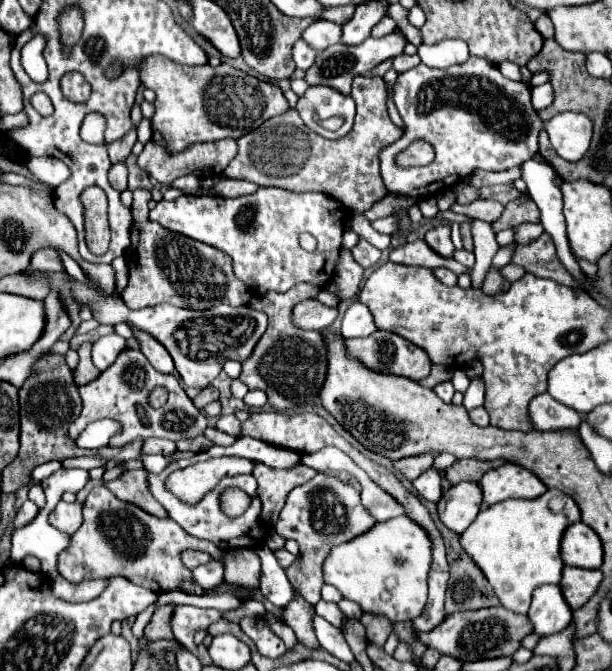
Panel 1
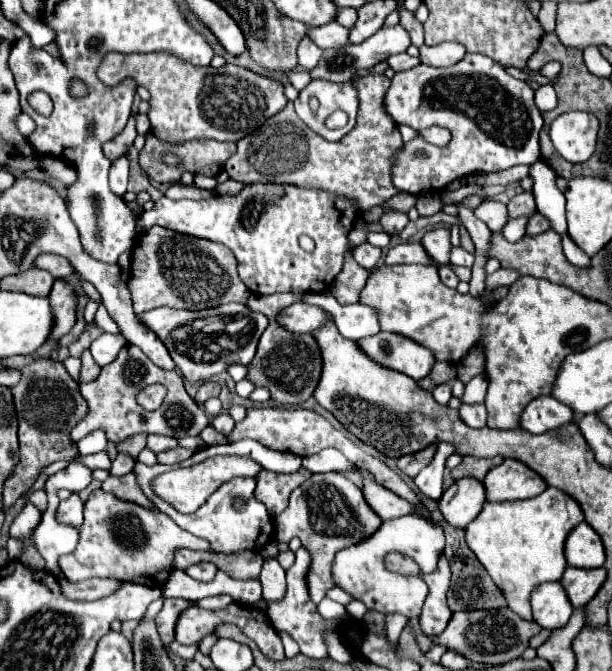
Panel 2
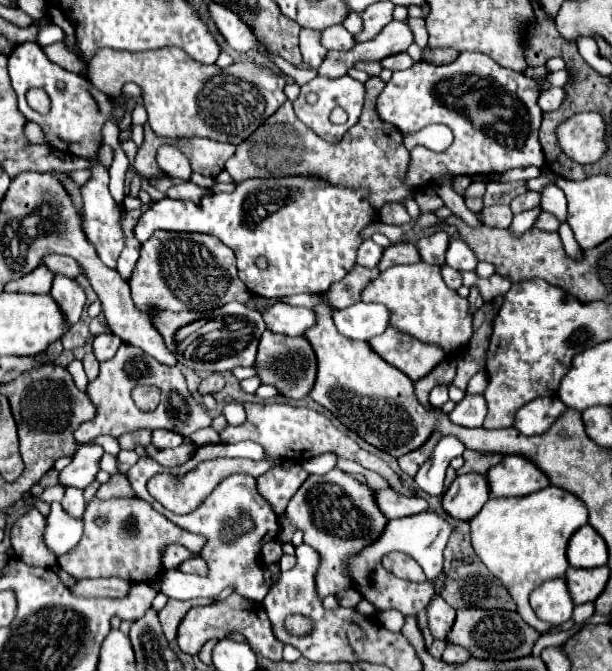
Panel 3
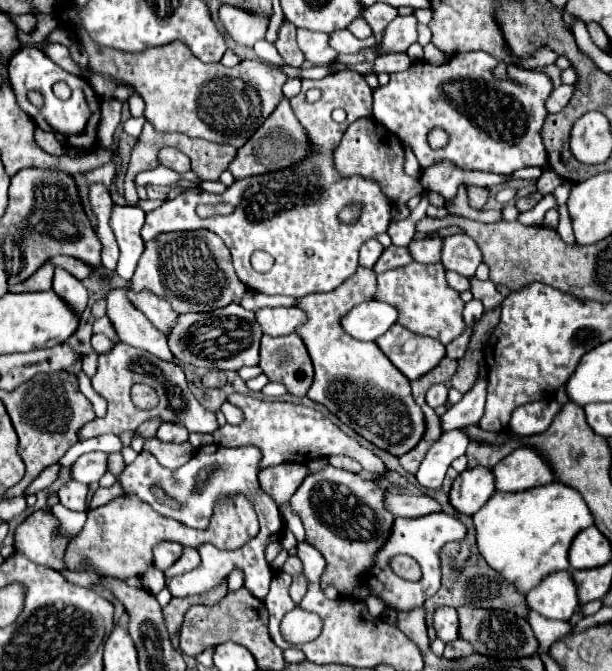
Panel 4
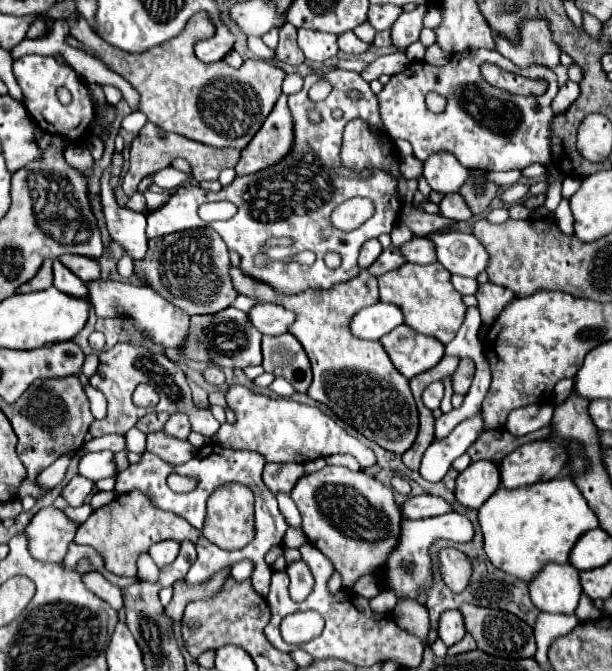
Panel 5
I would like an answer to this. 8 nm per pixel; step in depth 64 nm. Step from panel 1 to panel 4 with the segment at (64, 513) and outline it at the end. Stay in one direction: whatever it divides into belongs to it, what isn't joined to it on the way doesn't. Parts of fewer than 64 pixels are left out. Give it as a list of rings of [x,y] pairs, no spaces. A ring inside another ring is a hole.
[[[74,480],[66,482],[58,494],[60,494],[60,502],[68,508],[68,510],[74,510],[74,512],[84,512],[88,506],[86,506],[86,492],[88,492],[88,486],[84,484],[76,484]]]

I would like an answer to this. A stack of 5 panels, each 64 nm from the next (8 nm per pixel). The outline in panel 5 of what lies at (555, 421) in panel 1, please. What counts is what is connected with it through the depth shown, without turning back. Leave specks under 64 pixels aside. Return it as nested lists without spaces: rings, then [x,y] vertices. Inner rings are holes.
[[[530,404],[530,406],[522,406],[516,408],[506,422],[506,430],[512,432],[514,436],[524,436],[530,432],[536,432],[540,428],[550,426],[554,414],[554,404]]]

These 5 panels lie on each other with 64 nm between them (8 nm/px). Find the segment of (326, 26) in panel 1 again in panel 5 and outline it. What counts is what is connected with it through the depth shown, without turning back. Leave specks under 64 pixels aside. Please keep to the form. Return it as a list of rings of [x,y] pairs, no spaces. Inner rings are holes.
[[[344,32],[344,34],[338,34],[338,48],[344,52],[344,54],[350,54],[350,56],[358,56],[362,52],[368,50],[370,44],[362,42],[360,38],[354,36],[354,32]]]

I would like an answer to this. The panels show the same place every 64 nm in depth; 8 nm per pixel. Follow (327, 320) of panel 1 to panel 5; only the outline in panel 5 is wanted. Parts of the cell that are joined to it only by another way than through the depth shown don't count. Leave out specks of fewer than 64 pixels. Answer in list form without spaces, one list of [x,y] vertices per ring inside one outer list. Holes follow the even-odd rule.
[[[258,304],[248,312],[252,324],[268,336],[280,336],[286,334],[292,322],[296,320],[296,314],[292,310],[286,310],[280,304]]]

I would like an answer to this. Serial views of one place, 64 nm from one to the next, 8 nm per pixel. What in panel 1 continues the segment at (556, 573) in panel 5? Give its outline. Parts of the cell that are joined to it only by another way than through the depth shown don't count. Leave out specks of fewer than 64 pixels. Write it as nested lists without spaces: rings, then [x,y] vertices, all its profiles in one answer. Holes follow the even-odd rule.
[[[546,584],[536,588],[528,618],[534,624],[534,634],[538,636],[562,632],[572,620],[572,610],[568,608],[568,604],[564,604],[564,596],[560,596],[560,586]]]

